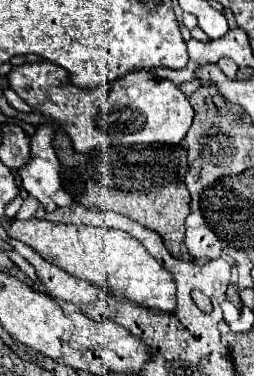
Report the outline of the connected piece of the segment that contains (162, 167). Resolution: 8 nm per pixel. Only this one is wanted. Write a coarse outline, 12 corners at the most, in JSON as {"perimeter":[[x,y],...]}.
{"perimeter":[[57,134],[63,188],[157,230],[189,258],[187,148],[79,154]]}

